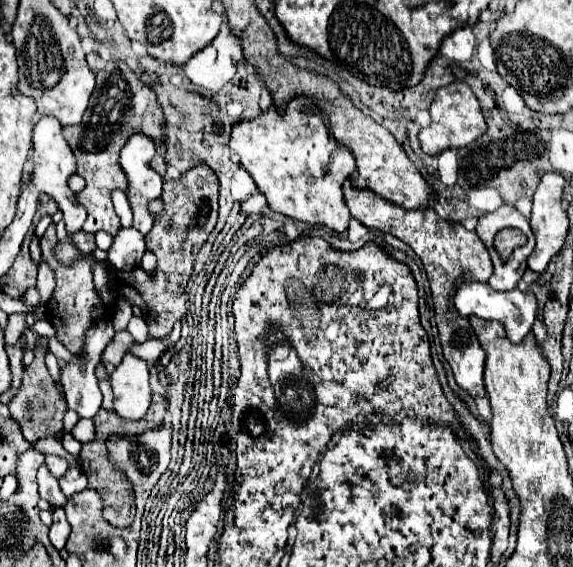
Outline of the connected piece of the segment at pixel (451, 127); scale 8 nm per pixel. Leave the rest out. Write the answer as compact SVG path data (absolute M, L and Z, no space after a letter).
M464 81L450 83L436 91L430 105L430 117L432 117L432 123L420 131L420 145L428 155L438 155L444 149L460 149L472 143L474 139L478 139L486 131L486 121L484 121L480 103Z

